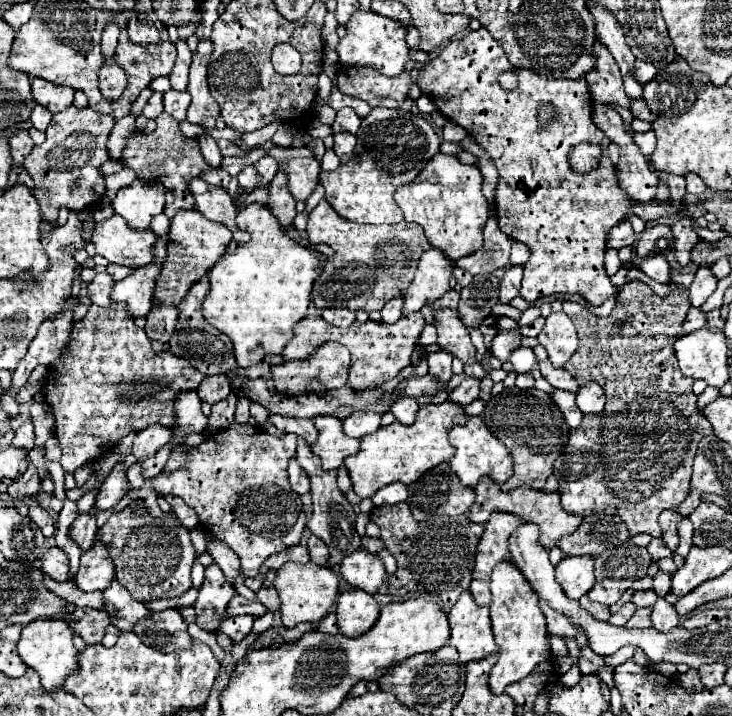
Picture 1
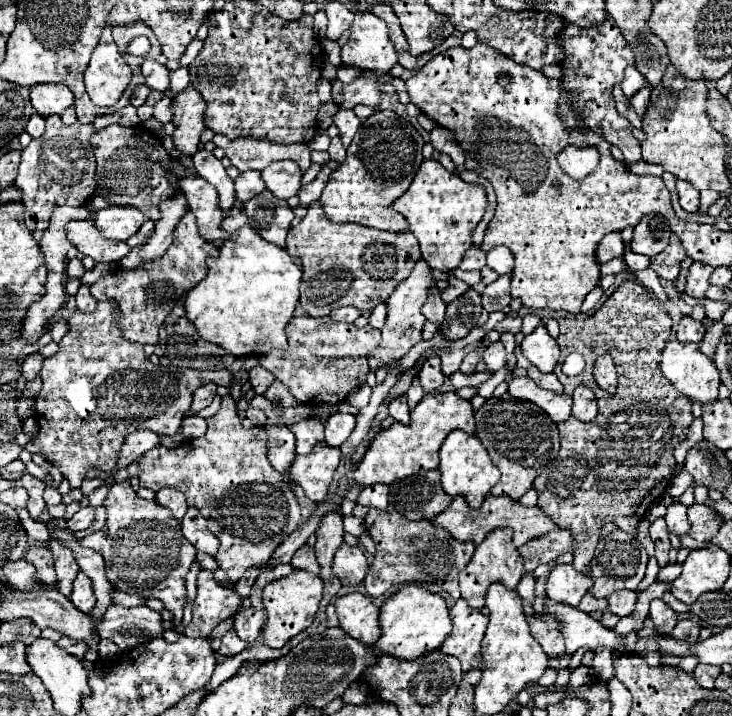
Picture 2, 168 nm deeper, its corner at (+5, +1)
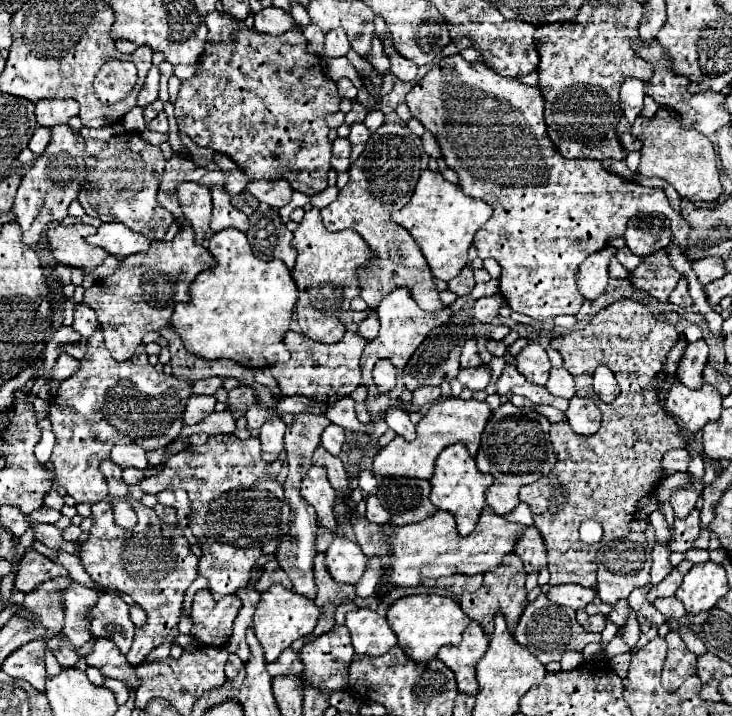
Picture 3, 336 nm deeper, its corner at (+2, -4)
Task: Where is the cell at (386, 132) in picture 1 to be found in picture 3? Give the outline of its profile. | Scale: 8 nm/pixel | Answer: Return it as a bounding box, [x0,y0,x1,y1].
[321,123,443,311]

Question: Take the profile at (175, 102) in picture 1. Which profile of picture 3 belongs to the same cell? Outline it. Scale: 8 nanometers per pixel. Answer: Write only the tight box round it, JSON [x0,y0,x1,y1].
[147,111,169,133]

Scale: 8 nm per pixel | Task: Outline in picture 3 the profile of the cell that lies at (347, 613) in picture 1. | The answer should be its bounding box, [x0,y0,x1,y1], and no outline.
[345,609,397,657]

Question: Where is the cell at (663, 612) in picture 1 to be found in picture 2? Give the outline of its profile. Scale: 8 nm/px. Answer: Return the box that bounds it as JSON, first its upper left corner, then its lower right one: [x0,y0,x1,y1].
[650,600,678,634]

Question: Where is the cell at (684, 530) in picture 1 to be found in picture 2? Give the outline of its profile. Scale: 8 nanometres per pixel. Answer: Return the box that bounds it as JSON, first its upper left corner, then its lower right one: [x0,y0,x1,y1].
[664,502,690,538]

